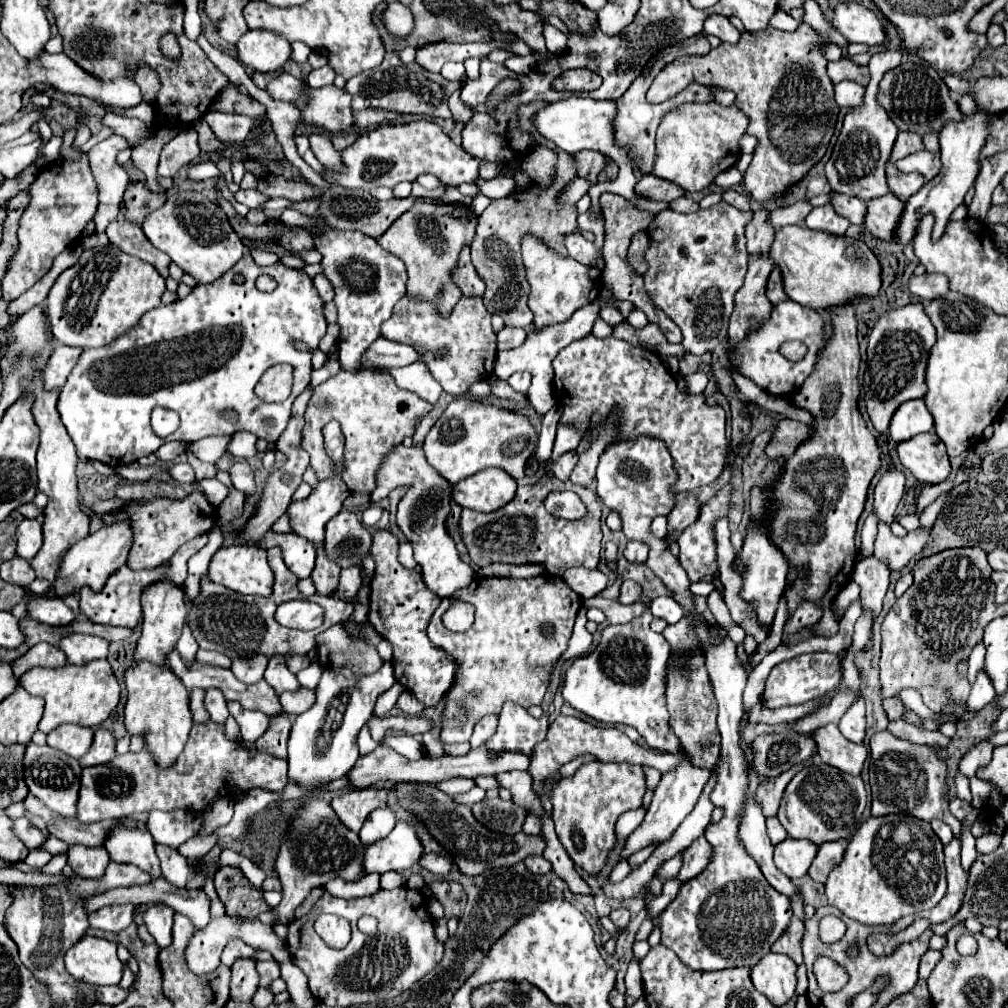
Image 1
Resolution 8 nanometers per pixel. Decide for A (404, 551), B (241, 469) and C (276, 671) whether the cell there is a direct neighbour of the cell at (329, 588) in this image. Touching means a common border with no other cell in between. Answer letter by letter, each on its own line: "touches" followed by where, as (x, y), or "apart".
A: apart
B: apart
C: apart

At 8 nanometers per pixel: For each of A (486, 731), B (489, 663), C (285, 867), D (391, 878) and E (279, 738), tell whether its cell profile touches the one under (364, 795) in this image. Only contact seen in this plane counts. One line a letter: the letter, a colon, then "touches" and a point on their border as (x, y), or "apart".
A: apart
B: apart
C: touches (341, 821)
D: apart
E: apart

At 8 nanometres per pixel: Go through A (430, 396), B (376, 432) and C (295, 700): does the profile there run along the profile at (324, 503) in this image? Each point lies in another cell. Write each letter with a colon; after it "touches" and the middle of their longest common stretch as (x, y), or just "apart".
A: apart
B: touches (344, 484)
C: apart

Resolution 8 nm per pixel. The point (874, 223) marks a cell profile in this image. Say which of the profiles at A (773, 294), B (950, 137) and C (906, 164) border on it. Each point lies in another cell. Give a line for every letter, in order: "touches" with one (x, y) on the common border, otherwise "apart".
A: apart
B: touches (896, 221)
C: apart

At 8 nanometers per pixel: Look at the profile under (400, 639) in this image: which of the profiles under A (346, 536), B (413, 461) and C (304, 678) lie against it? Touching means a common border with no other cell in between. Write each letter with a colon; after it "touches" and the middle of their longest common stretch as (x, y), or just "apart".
A: touches (371, 543)
B: touches (429, 588)
C: apart

